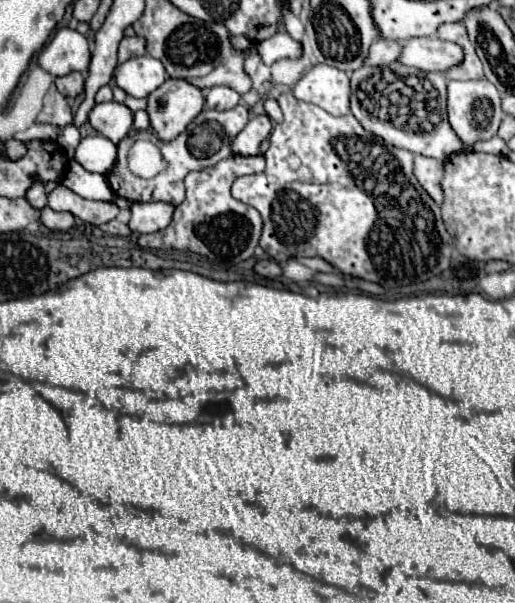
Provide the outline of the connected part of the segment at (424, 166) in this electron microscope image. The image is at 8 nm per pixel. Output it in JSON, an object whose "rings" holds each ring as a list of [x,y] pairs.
{"rings":[[[415,155],[415,177],[421,183],[421,187],[431,195],[431,199],[437,205],[441,205],[443,203],[443,191],[441,191],[443,161],[429,159],[425,155]]]}

